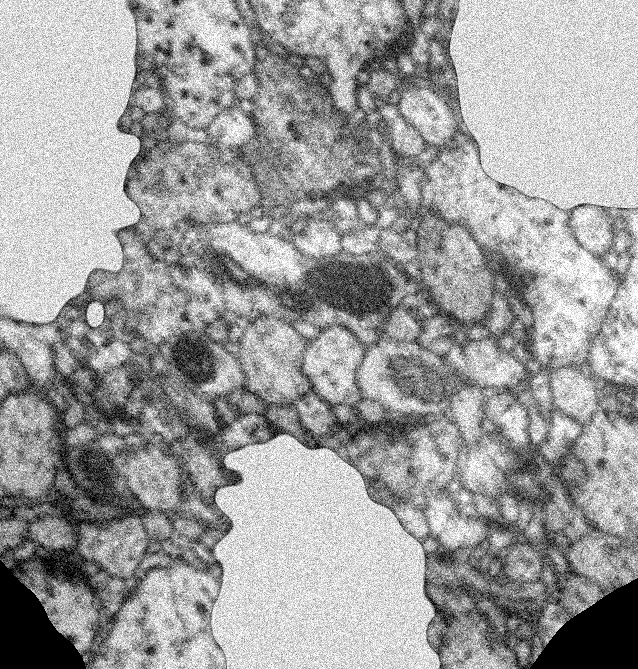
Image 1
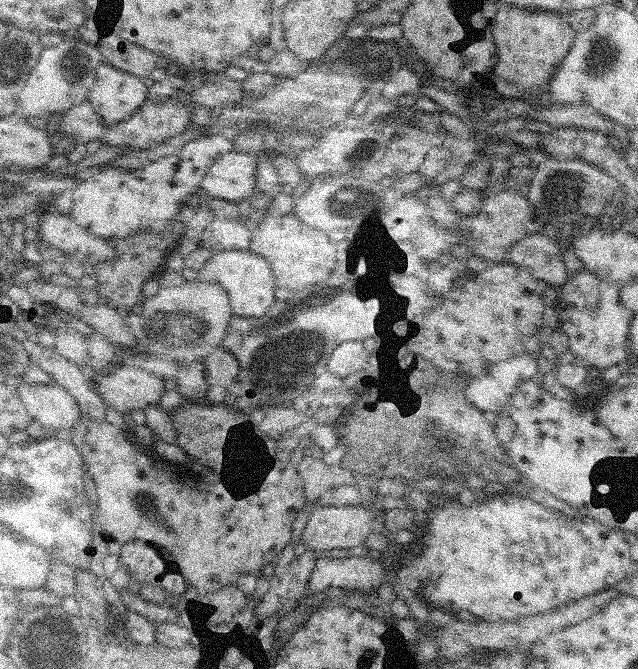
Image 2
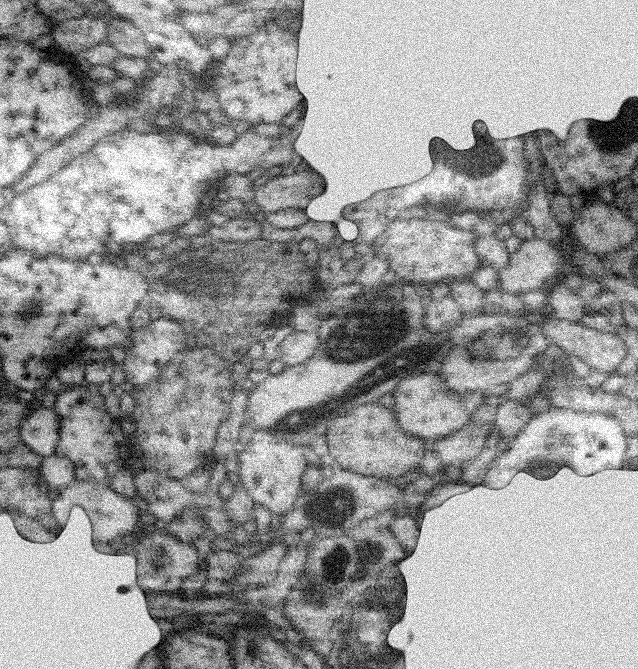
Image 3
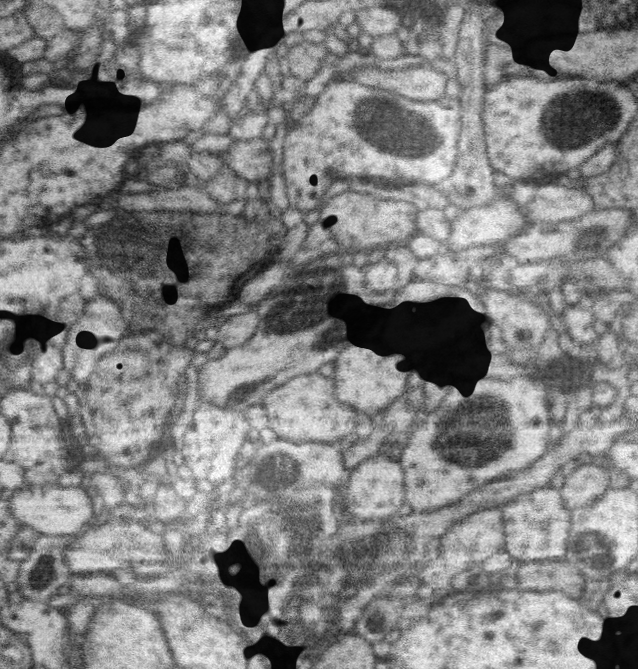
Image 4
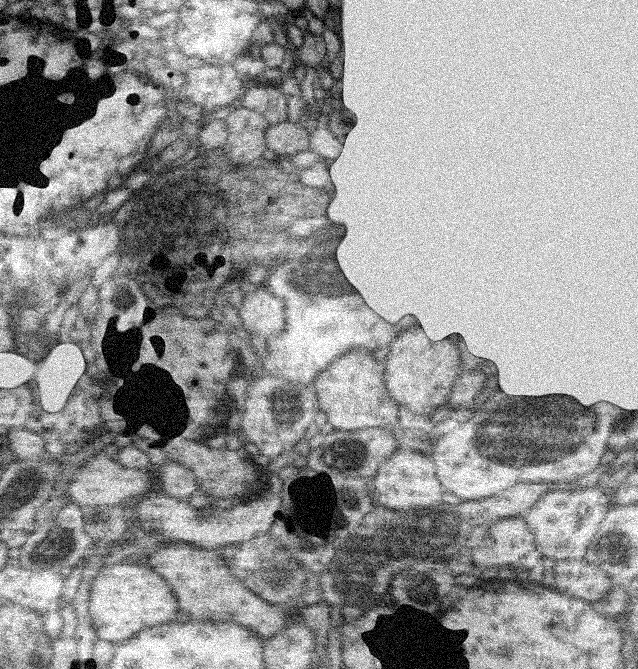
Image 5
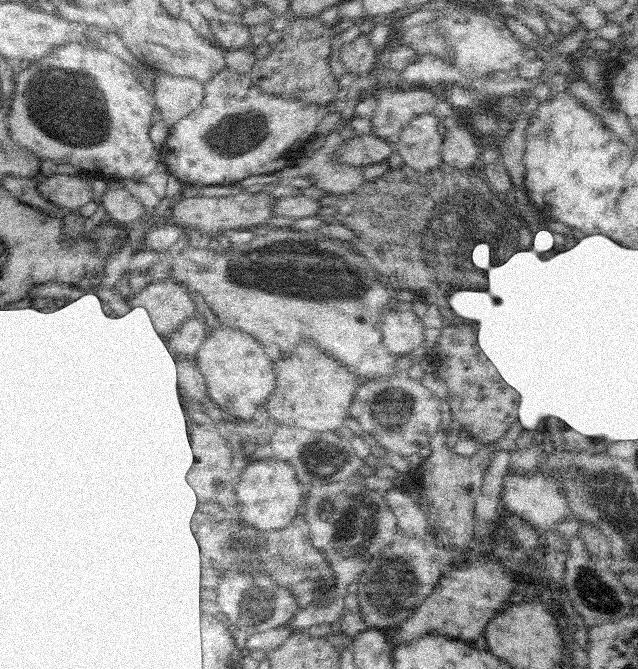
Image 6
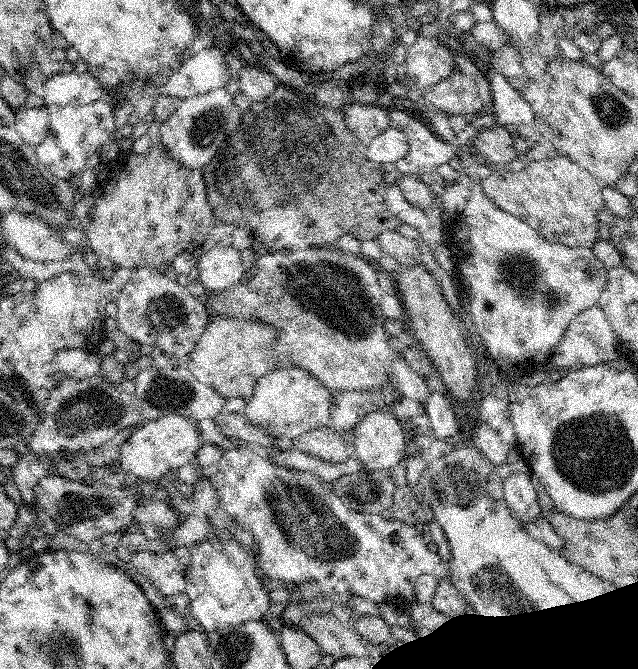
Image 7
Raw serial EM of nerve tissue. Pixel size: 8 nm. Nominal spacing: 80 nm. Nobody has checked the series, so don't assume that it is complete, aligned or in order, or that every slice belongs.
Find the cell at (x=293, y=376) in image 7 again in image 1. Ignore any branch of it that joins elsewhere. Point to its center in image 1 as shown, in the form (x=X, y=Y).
(x=330, y=365)

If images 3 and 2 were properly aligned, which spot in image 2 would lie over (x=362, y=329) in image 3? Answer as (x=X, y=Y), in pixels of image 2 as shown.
(x=287, y=371)

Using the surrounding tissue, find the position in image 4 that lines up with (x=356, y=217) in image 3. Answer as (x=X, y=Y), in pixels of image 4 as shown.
(x=295, y=191)

